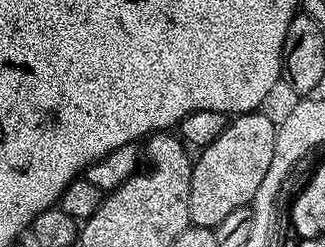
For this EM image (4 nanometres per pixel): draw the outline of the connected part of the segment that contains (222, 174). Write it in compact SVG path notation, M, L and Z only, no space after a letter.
M261 112L235 115L222 134L195 155L190 176L191 225L210 230L222 224L229 212L252 205L274 157L276 127Z

